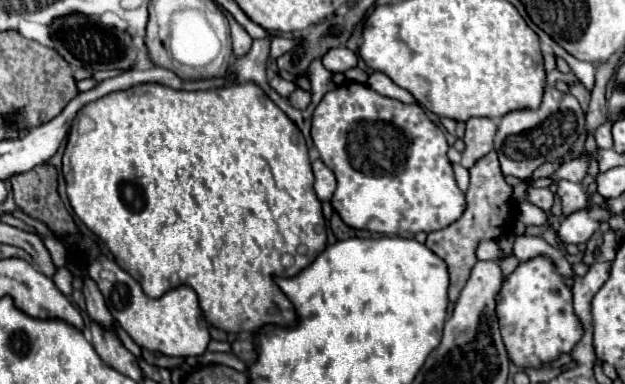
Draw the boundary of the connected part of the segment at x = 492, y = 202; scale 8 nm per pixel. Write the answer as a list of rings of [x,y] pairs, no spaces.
[[[492,150],[490,154],[486,154],[484,158],[480,158],[472,168],[470,168],[470,186],[466,192],[466,210],[464,214],[450,226],[430,232],[426,238],[426,246],[446,262],[448,266],[448,274],[450,274],[450,286],[448,286],[448,298],[450,302],[456,302],[460,290],[464,288],[468,274],[476,262],[476,244],[478,240],[498,240],[502,238],[510,228],[510,220],[512,216],[516,216],[516,206],[512,204],[512,188],[510,184],[506,184],[502,172],[500,172],[500,164],[498,164],[498,156]]]

